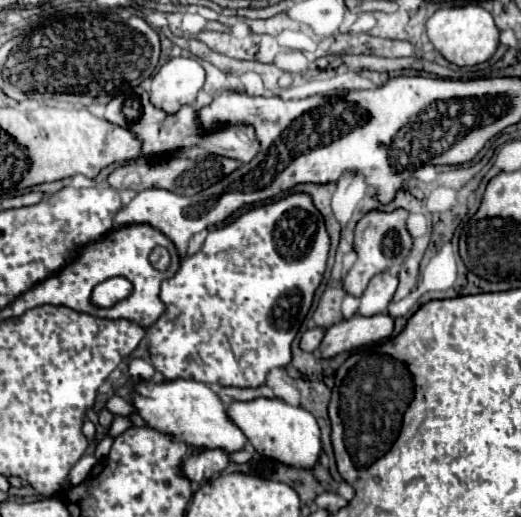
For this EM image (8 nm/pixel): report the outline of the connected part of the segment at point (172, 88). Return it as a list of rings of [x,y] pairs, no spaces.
[[[193,57],[169,59],[153,77],[151,103],[167,113],[175,113],[181,105],[191,105],[205,83],[205,71]]]

